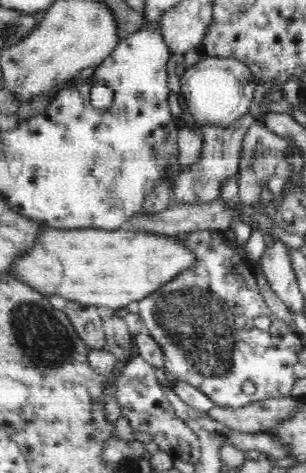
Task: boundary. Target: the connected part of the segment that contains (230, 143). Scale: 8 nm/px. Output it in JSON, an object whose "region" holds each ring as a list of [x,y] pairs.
{"region":[[[246,114],[244,118],[238,118],[238,121],[234,121],[232,125],[225,127],[208,123],[199,125],[199,130],[201,130],[203,136],[200,160],[197,160],[190,168],[183,168],[186,172],[180,172],[174,178],[173,200],[178,201],[180,205],[202,205],[208,204],[210,201],[216,201],[220,197],[222,180],[228,178],[228,176],[239,174],[243,138],[254,121],[255,117],[252,114]]]}

